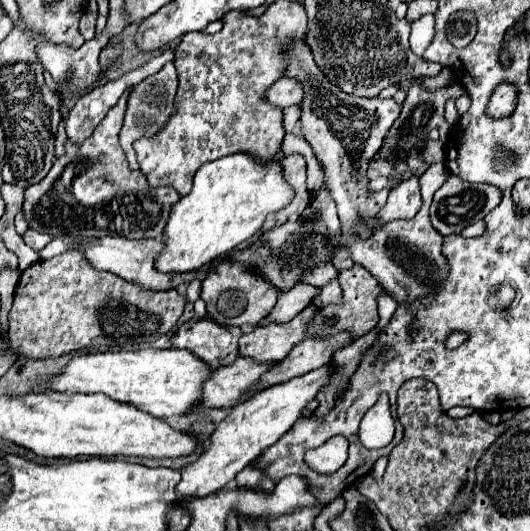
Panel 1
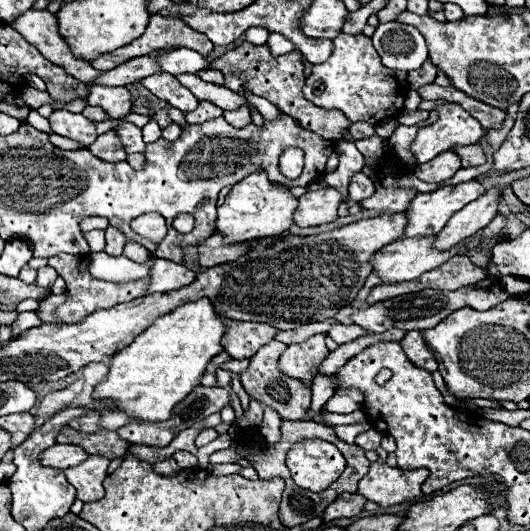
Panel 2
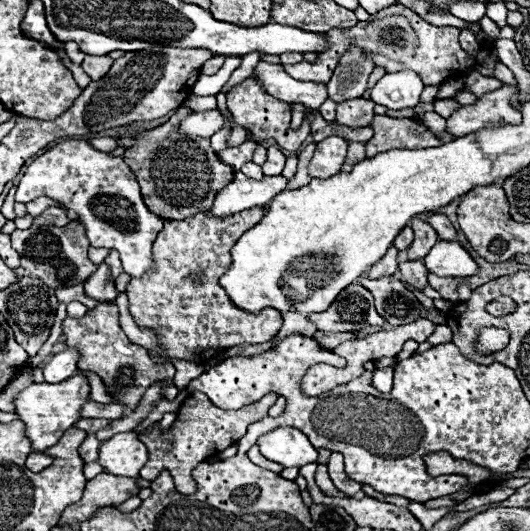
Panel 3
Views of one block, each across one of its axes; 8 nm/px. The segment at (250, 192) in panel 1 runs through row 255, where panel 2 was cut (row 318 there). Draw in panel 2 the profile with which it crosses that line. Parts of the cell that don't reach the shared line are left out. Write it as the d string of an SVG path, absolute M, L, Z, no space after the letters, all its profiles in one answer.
M210 298L178 306L170 314L158 318L136 340L116 354L110 376L94 390L94 398L118 400L118 410L136 420L162 422L168 420L174 406L182 402L200 382L208 362L224 352L222 336L226 334L226 318L214 310Z

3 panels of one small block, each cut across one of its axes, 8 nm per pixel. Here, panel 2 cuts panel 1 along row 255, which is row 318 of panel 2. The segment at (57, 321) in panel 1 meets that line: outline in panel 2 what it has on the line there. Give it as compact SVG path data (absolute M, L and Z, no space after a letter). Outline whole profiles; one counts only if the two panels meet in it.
M58 254L52 256L48 260L48 266L52 266L64 280L70 292L70 300L66 304L62 304L60 308L56 308L56 316L62 322L80 322L84 320L90 312L96 312L100 308L110 308L122 302L130 302L138 296L146 294L146 280L134 280L134 282L124 282L124 284L110 284L110 282L102 282L90 276L88 272L88 256L66 256L66 254Z

